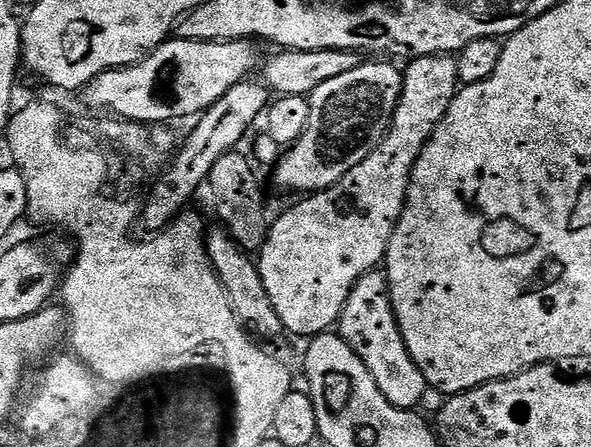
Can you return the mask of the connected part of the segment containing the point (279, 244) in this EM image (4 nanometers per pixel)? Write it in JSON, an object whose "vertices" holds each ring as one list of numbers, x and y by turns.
{"vertices":[[445,54,443,56,418,56,407,61,408,69,403,69,402,75,402,94,398,98,398,106,394,110,394,118,392,124,388,127,388,132,378,142,378,146,370,154,366,154,366,158,362,158,362,162,358,162,358,166,354,166,354,170,346,170,346,174,342,174,342,178,338,178,338,182,334,182,334,186,323,188,321,192,314,192,303,197,301,204,296,204,293,208,288,208,280,217,271,221,268,229,268,236,264,239,264,245,260,247,258,253,258,267,260,277,266,286,266,294,270,294,270,302,274,305,274,310,278,314,278,318,282,322,285,333,293,332,296,336,304,336,303,338,311,338,319,336,321,332,329,331,339,321,342,310,346,306,346,298,350,298,350,290,354,290,357,282,363,278,367,272,375,272,383,265,384,255,390,246,390,238,394,234,394,230,400,221,400,215,404,209,406,202,406,194,408,193,408,184,412,181,412,171,414,170,414,162,418,158,418,154,426,146,428,139,434,134,434,130,442,122,442,118,446,118,446,110,450,110,450,102,454,102,456,93,461,87,458,78,458,66,456,65,456,56]]}

